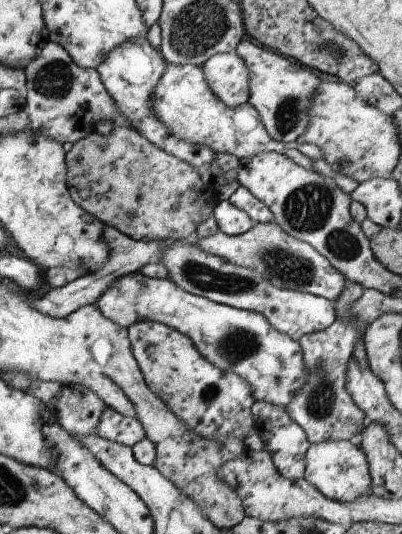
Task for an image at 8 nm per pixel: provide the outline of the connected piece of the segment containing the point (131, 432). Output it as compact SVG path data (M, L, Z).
M104 407L98 419L96 436L130 448L146 438L145 430L136 417L124 417L110 407Z

